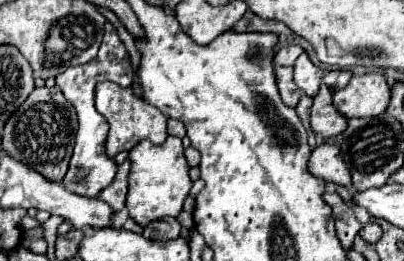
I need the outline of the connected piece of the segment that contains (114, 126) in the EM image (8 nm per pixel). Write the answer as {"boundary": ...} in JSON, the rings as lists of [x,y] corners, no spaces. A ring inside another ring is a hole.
{"boundary":[[[101,82],[95,88],[95,108],[109,122],[105,152],[109,158],[121,150],[131,150],[137,142],[149,138],[153,144],[163,144],[167,138],[167,118],[159,108],[153,108],[143,98],[137,98],[131,88],[121,88],[115,82]]]}

